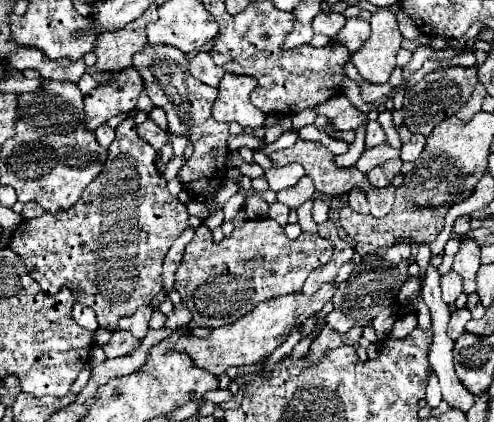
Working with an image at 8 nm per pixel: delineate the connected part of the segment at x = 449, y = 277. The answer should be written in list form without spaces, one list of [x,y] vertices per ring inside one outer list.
[[[453,270],[443,274],[441,276],[441,292],[443,292],[443,300],[447,304],[453,304],[459,298],[459,294],[463,292],[461,276],[457,276],[457,272],[453,272]]]

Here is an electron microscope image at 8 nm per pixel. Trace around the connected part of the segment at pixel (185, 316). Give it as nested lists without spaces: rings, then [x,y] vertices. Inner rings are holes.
[[[177,304],[175,310],[173,310],[173,314],[167,316],[165,326],[171,328],[171,330],[177,330],[177,328],[181,328],[181,326],[187,326],[189,322],[191,322],[191,312],[189,312],[189,308],[185,308],[185,304]]]

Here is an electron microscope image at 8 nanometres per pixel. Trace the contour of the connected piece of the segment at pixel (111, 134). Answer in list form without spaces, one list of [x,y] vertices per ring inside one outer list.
[[[103,124],[103,126],[99,126],[99,128],[95,130],[95,136],[97,136],[97,142],[99,142],[103,148],[109,148],[111,142],[113,142],[113,138],[115,138],[115,130],[109,128],[107,124]]]

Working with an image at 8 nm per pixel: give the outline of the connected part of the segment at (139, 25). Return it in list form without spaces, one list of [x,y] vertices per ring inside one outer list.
[[[151,6],[141,18],[133,20],[131,24],[115,30],[115,32],[101,32],[97,38],[97,62],[95,68],[121,72],[123,68],[131,66],[133,56],[147,46],[145,26],[157,20],[157,8]]]

